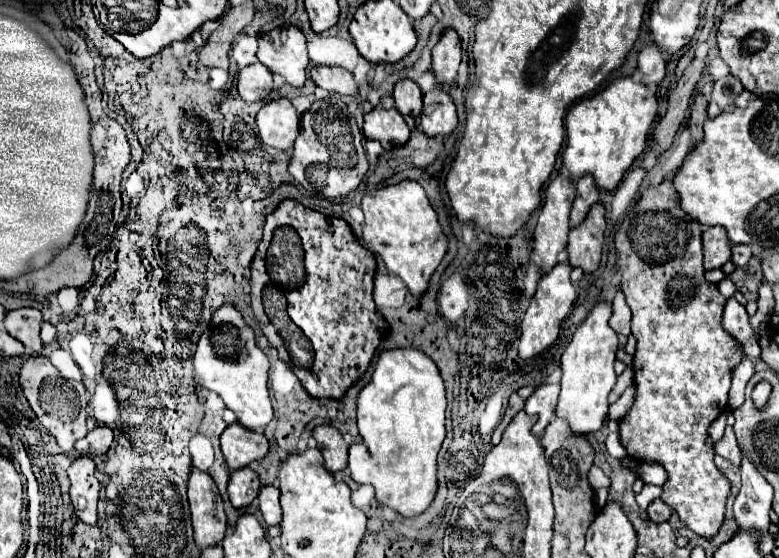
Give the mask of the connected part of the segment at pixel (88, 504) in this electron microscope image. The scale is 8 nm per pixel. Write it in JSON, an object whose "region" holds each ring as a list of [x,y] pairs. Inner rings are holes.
{"region":[[[77,457],[71,467],[67,469],[67,475],[71,479],[71,503],[75,507],[75,513],[85,523],[97,521],[97,499],[101,483],[95,477],[95,463],[89,457]]]}

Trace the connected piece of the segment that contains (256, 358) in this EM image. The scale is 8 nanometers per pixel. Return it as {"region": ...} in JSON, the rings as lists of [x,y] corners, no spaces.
{"region":[[[223,303],[211,317],[193,355],[193,379],[197,385],[215,391],[225,405],[235,411],[237,421],[251,431],[263,431],[273,417],[271,397],[267,389],[269,359],[257,347],[253,329],[245,323],[241,311],[233,303]]]}

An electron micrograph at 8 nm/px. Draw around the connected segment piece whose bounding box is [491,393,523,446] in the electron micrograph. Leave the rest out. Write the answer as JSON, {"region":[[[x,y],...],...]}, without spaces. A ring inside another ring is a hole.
{"region":[[[513,393],[511,397],[509,397],[509,405],[507,405],[507,409],[505,409],[505,415],[503,415],[503,421],[497,425],[497,429],[493,431],[493,439],[491,439],[491,445],[495,446],[499,443],[499,439],[501,439],[501,433],[505,431],[505,427],[509,425],[509,421],[519,413],[523,409],[523,399],[517,395],[517,393]]]}

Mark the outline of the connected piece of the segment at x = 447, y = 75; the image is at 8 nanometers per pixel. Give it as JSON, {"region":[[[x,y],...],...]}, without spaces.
{"region":[[[445,29],[441,33],[439,43],[433,47],[433,69],[437,81],[443,85],[451,85],[457,77],[457,69],[461,63],[461,39],[453,29]]]}

